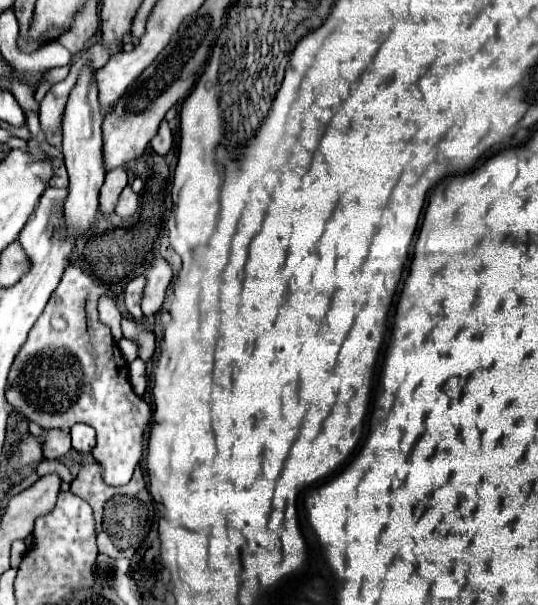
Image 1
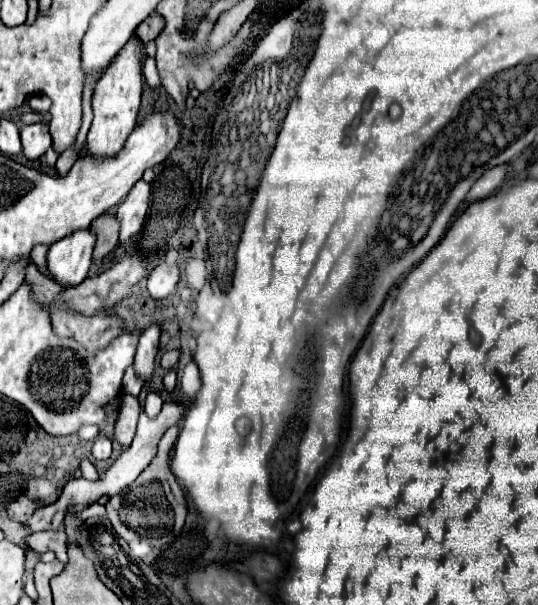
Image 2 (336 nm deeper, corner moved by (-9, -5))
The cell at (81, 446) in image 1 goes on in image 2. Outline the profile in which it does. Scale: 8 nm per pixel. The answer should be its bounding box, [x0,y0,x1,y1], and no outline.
[92,436,112,460]

